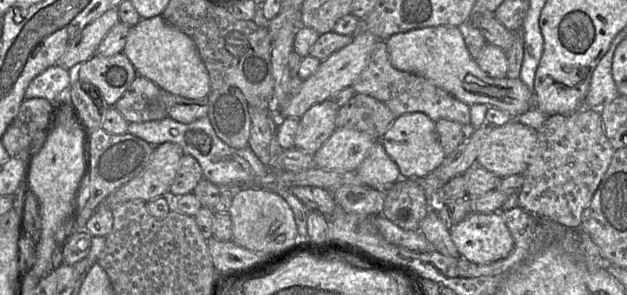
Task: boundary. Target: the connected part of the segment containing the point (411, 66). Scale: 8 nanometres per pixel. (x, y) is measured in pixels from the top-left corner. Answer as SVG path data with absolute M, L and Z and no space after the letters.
M429 26L391 35L385 40L390 62L398 70L422 76L459 99L473 105L487 104L517 118L533 108L533 92L518 78L493 78L471 57L457 26Z

